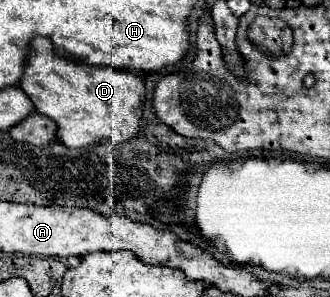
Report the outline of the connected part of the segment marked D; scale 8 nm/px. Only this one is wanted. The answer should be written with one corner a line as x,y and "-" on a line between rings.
37,37
31,43
31,57
19,87
29,95
39,113
51,117
59,125
57,137
67,147
85,149
99,141
119,145
139,137
145,85
137,73
67,61
53,53
53,45
47,37

